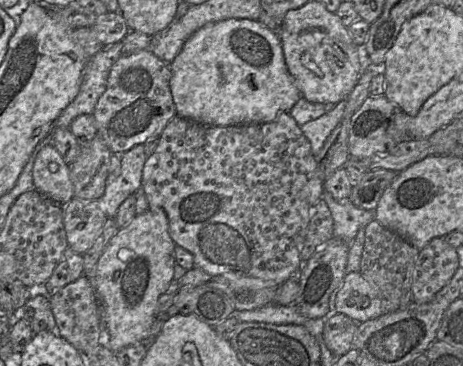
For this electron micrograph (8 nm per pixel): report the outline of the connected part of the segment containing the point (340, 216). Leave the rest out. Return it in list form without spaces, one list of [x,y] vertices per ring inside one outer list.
[[[323,191],[322,198],[327,203],[334,221],[334,237],[346,242],[349,247],[360,228],[366,227],[375,219],[374,211],[355,206],[350,199],[335,199]]]

